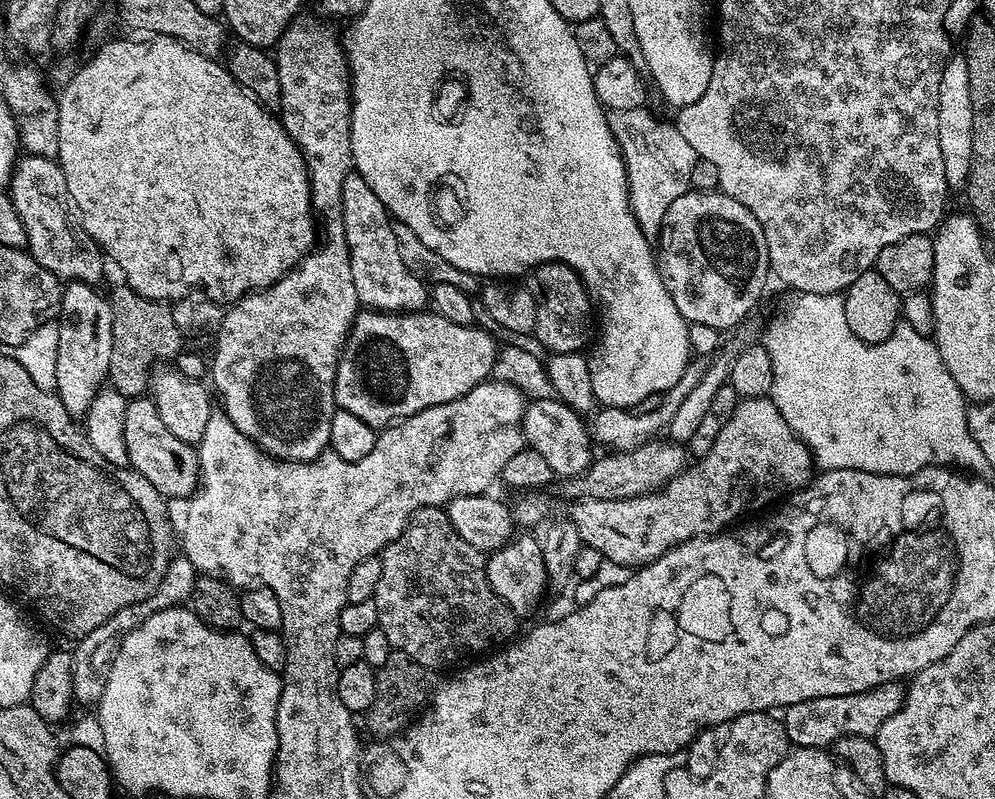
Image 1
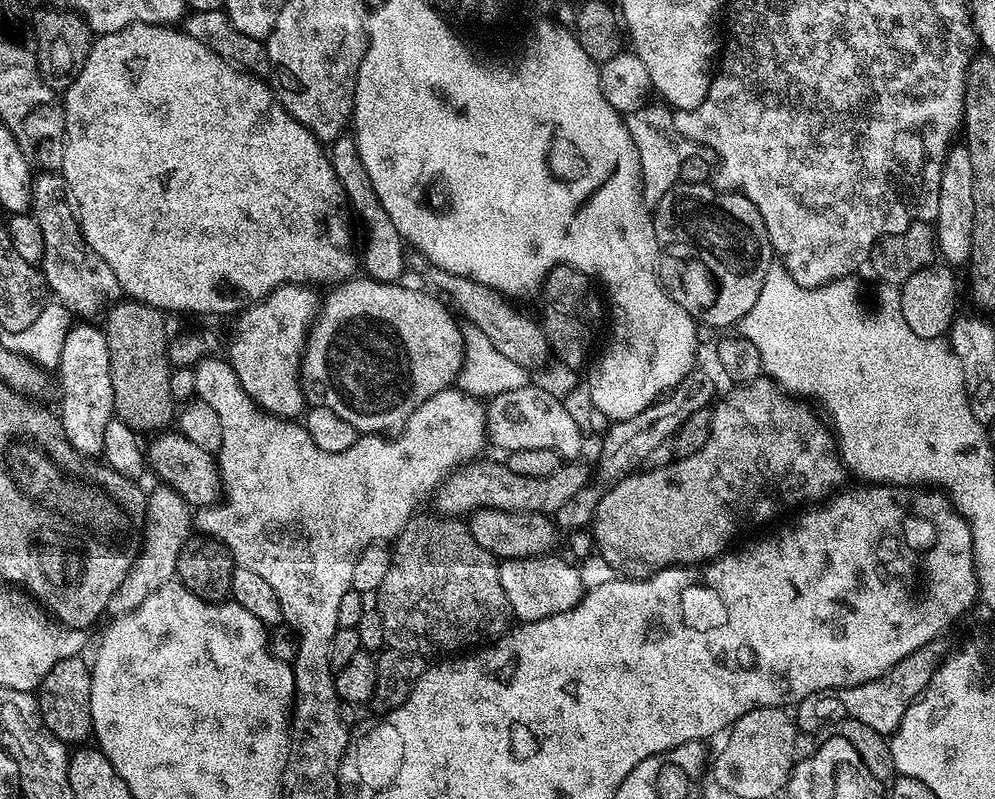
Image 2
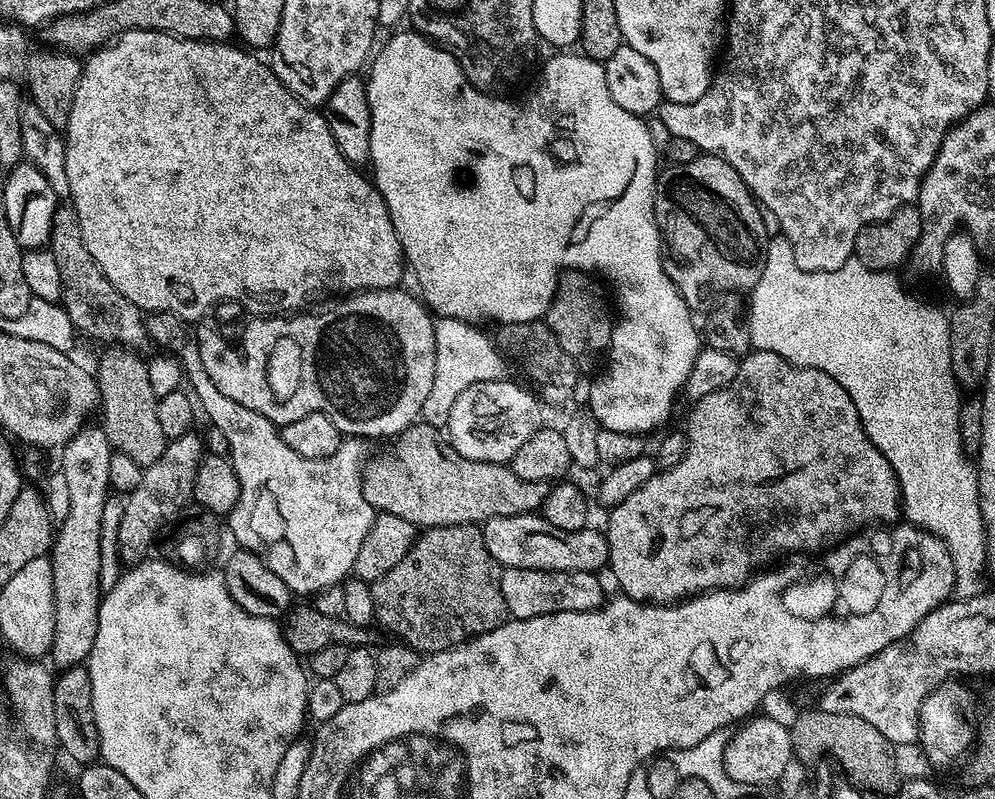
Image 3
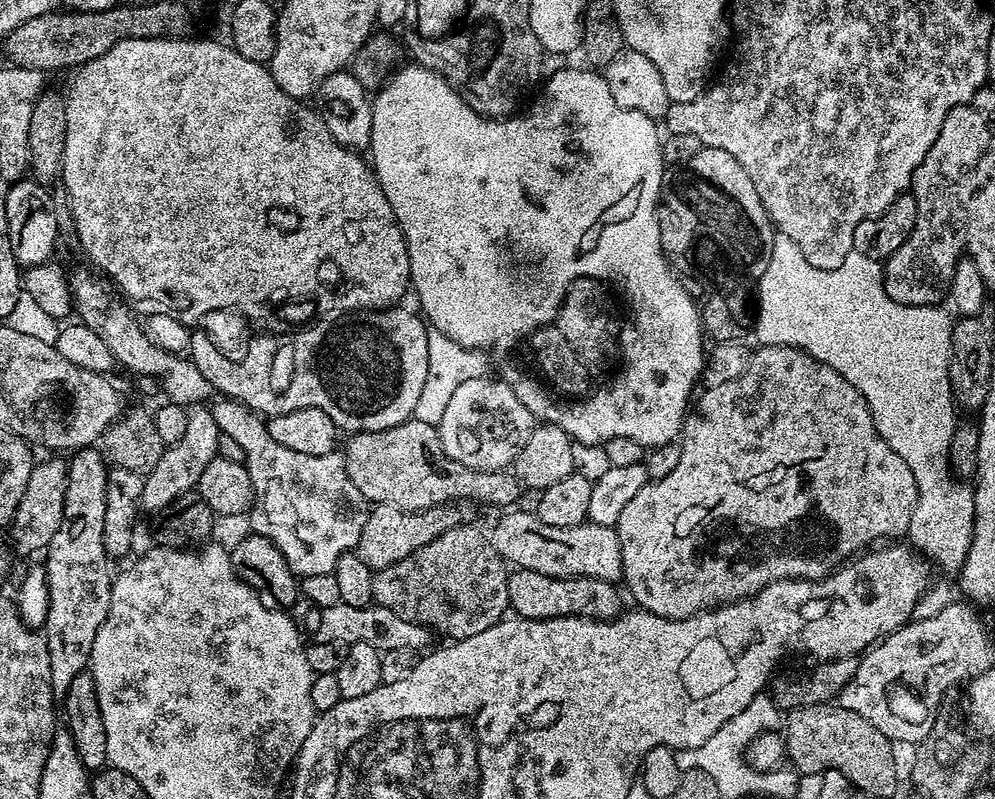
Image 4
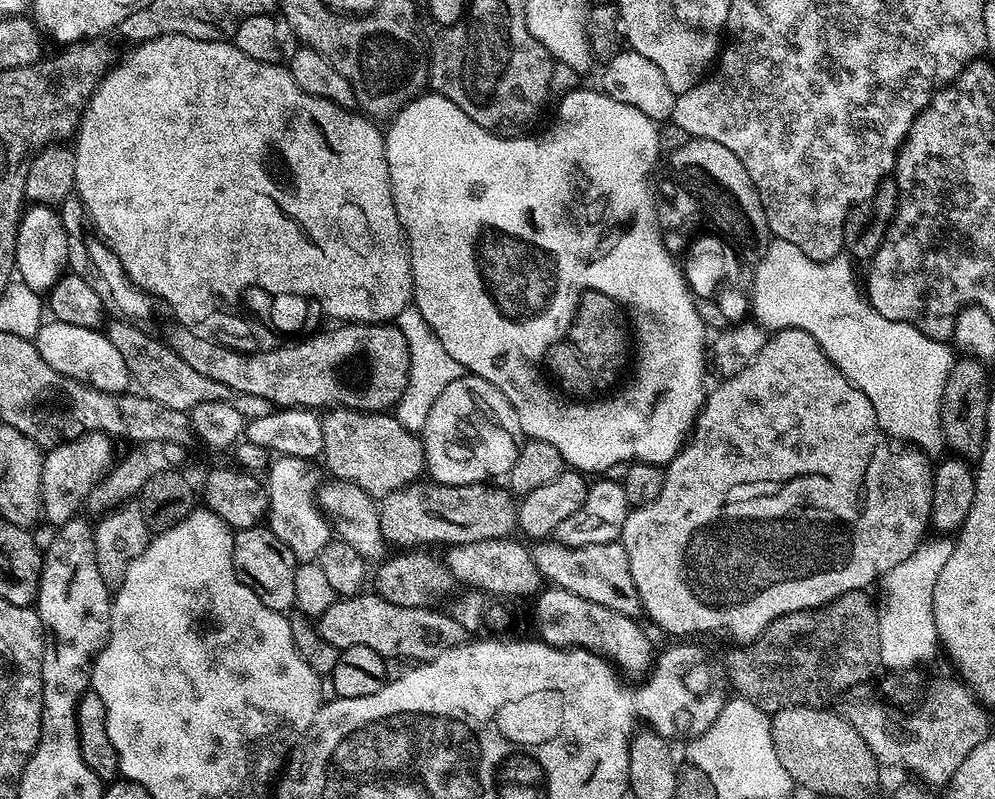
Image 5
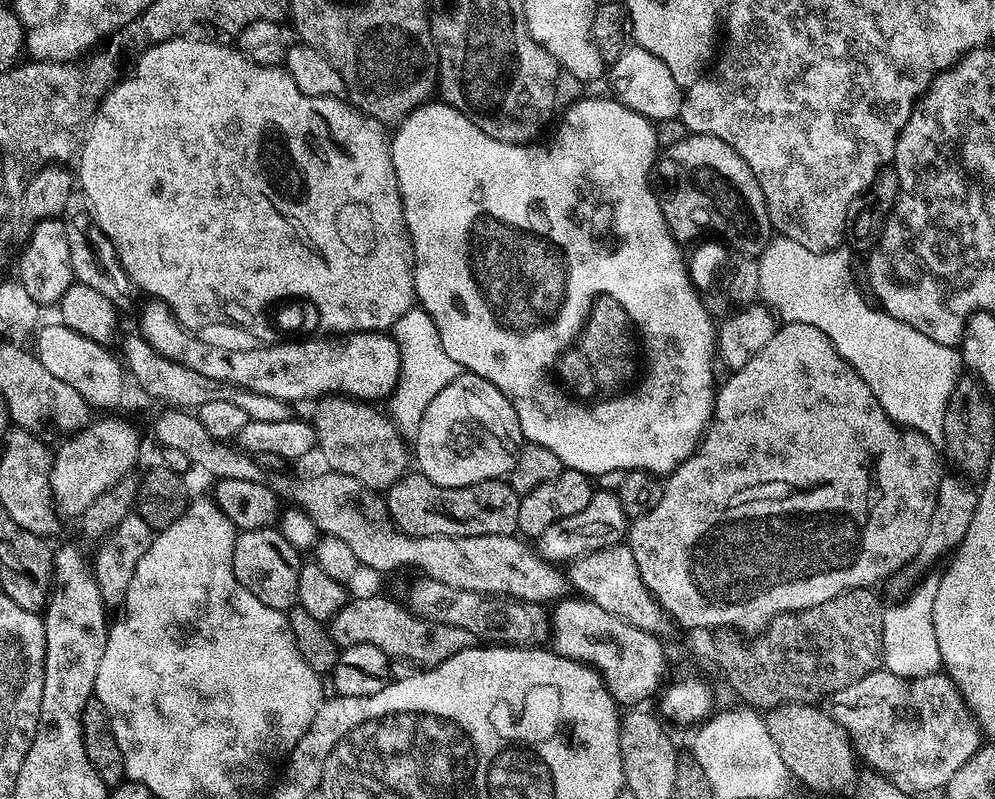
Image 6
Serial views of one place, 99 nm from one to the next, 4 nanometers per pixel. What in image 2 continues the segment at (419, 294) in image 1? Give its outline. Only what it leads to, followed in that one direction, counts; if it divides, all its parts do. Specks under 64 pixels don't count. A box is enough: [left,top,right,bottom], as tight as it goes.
[330,135,406,282]

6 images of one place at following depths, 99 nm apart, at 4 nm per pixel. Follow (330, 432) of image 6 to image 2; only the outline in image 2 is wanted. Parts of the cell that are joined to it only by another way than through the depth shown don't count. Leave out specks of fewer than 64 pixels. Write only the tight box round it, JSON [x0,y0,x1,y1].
[435,462,590,518]

